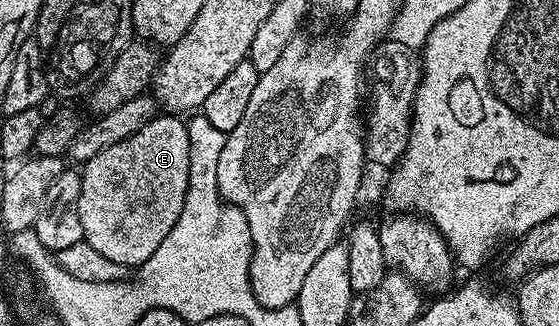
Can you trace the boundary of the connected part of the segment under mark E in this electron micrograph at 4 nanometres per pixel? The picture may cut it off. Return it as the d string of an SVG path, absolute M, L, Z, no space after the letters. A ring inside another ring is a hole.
M169 112L157 114L139 131L99 151L82 165L77 211L83 227L83 240L95 252L102 253L107 260L120 266L136 268L145 263L171 232L183 210L187 176L190 175L190 140L187 137L186 121L179 118L182 117Z

